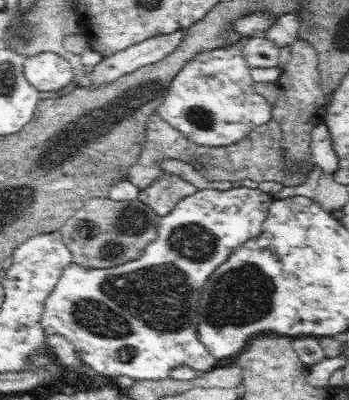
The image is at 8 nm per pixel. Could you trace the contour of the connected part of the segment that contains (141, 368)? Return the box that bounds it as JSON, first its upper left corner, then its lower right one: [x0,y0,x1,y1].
[40,186,273,380]

